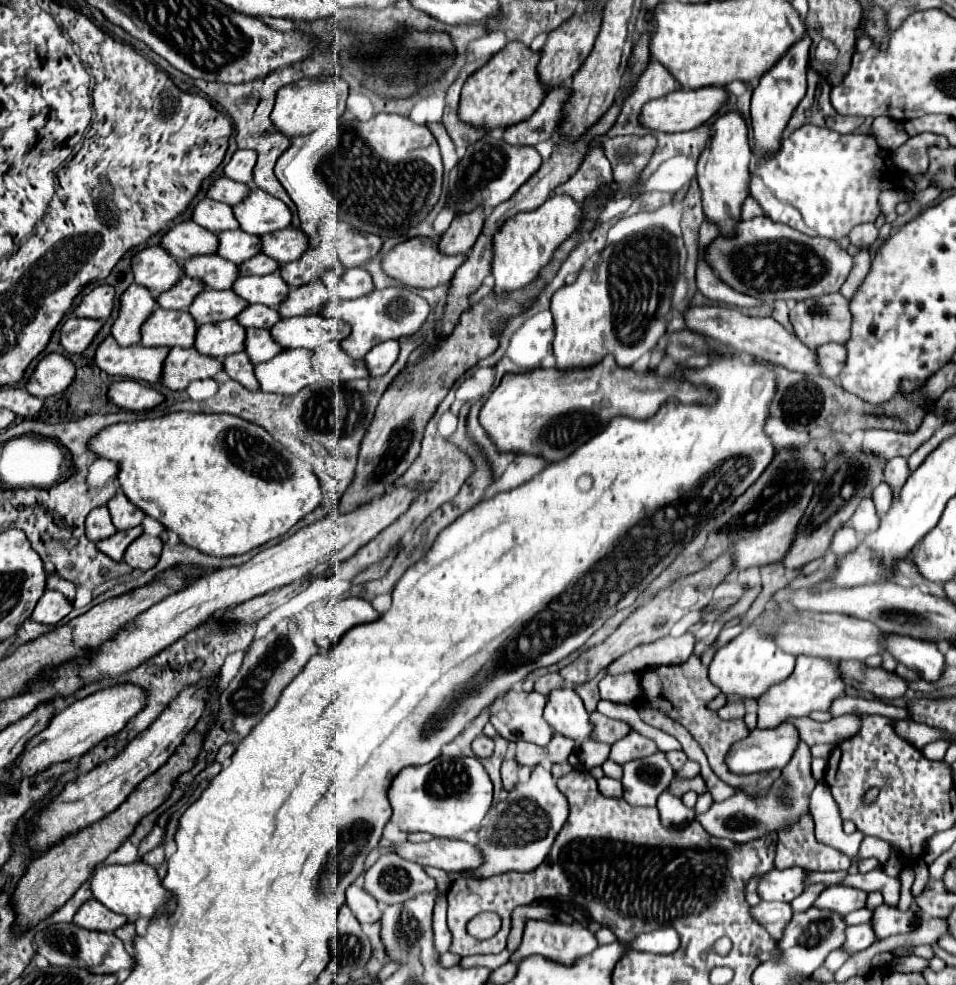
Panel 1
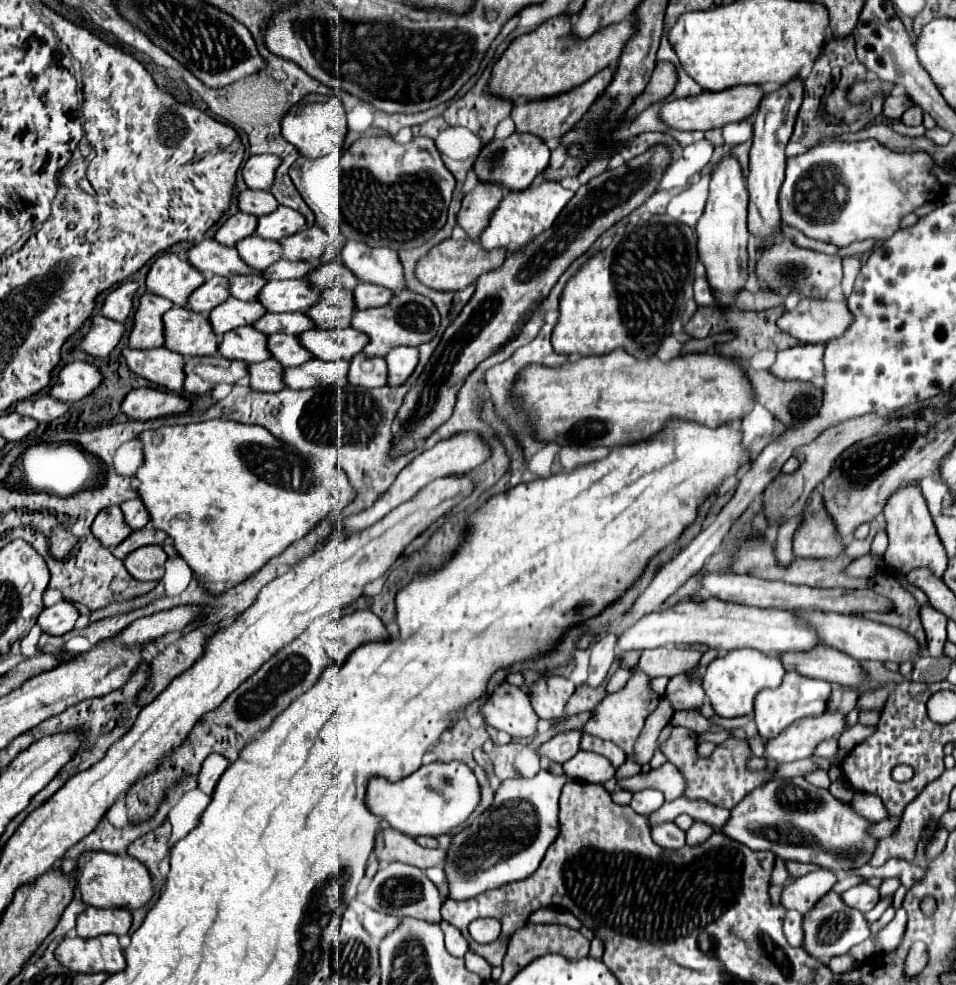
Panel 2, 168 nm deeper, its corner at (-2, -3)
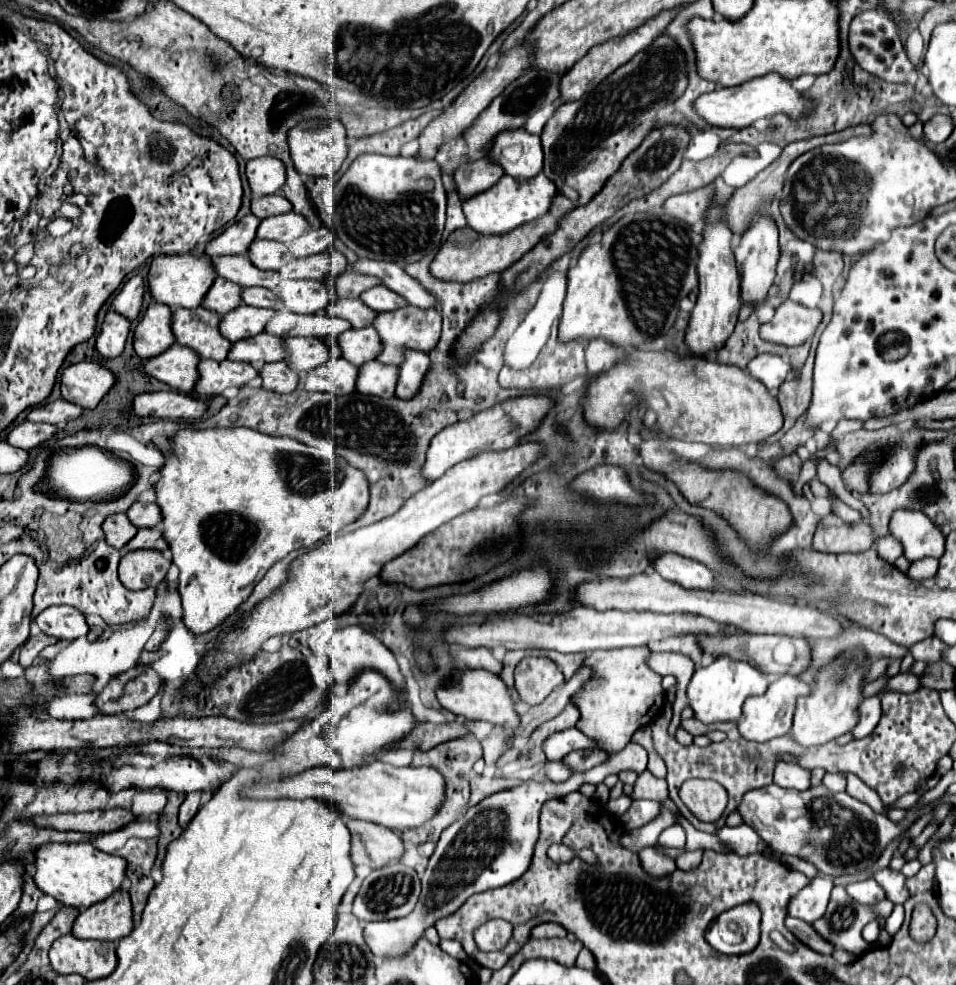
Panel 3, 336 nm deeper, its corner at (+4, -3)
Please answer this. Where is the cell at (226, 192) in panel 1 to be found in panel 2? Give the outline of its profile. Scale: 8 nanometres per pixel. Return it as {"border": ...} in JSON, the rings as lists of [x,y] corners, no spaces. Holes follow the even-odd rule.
{"border":[[[243,190],[243,192],[237,192],[235,204],[237,204],[237,208],[241,212],[255,214],[255,216],[269,214],[279,206],[277,200],[267,190]]]}

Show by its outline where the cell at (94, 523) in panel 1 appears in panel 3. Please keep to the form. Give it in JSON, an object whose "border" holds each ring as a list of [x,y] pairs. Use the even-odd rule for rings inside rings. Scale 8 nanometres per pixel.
{"border":[[[113,514],[105,520],[103,532],[107,538],[107,544],[121,550],[127,546],[127,542],[137,534],[137,528],[129,522],[127,514]]]}

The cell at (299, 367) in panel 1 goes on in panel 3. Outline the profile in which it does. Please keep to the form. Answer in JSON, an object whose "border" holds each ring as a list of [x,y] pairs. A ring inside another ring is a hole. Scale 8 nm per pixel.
{"border":[[[333,358],[325,366],[319,366],[305,374],[303,388],[309,392],[331,392],[331,394],[351,394],[355,392],[355,380],[359,376],[359,368],[343,358]]]}

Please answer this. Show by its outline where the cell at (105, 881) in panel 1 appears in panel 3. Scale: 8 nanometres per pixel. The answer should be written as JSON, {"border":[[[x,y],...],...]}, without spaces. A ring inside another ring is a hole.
{"border":[[[91,842],[77,844],[45,844],[35,852],[35,874],[33,880],[43,894],[53,896],[63,906],[89,908],[97,902],[103,902],[113,892],[117,892],[125,880],[125,860],[119,856],[105,854],[97,850]]]}

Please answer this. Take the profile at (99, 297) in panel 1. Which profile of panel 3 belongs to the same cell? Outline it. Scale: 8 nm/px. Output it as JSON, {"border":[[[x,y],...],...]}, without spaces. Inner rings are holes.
{"border":[[[133,276],[125,282],[125,286],[119,290],[119,294],[113,298],[113,306],[115,312],[123,314],[129,320],[135,320],[141,312],[143,306],[143,294],[145,294],[145,286],[143,286],[143,276]]]}

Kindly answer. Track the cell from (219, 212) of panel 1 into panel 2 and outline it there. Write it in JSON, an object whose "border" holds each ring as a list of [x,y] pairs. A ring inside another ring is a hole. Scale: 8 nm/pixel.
{"border":[[[231,214],[215,232],[215,240],[225,246],[235,246],[239,240],[251,236],[257,226],[257,216],[253,214]]]}

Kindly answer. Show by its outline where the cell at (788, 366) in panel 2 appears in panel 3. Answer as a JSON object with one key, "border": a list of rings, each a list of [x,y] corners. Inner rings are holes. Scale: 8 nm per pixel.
{"border":[[[759,354],[747,364],[747,372],[759,382],[763,382],[769,390],[773,390],[785,382],[785,378],[791,374],[791,366],[781,356]]]}

